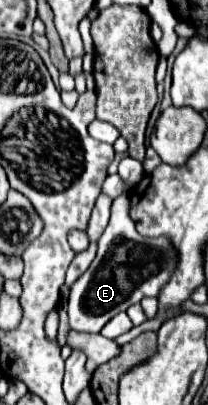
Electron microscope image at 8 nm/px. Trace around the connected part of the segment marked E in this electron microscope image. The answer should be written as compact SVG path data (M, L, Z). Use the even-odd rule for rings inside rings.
M121 195L111 205L111 219L99 237L99 251L89 269L73 283L69 295L69 325L73 331L99 333L101 327L129 305L139 303L143 297L159 297L159 291L171 271L175 271L175 247L167 237L147 239L135 231L129 217L129 197Z

